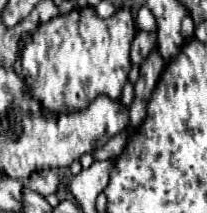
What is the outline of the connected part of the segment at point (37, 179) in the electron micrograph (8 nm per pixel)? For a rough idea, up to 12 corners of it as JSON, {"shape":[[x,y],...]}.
{"shape":[[41,171],[25,183],[31,191],[47,197],[57,191],[55,171]]}

